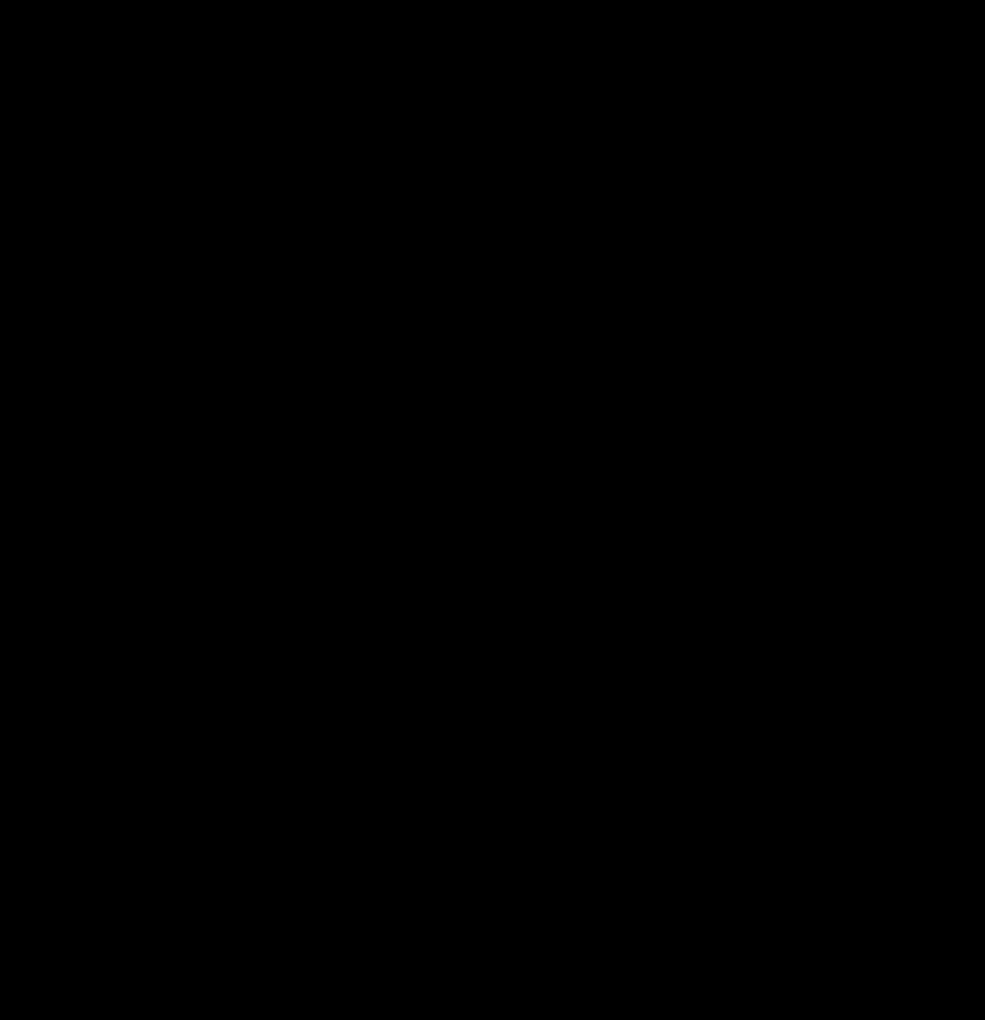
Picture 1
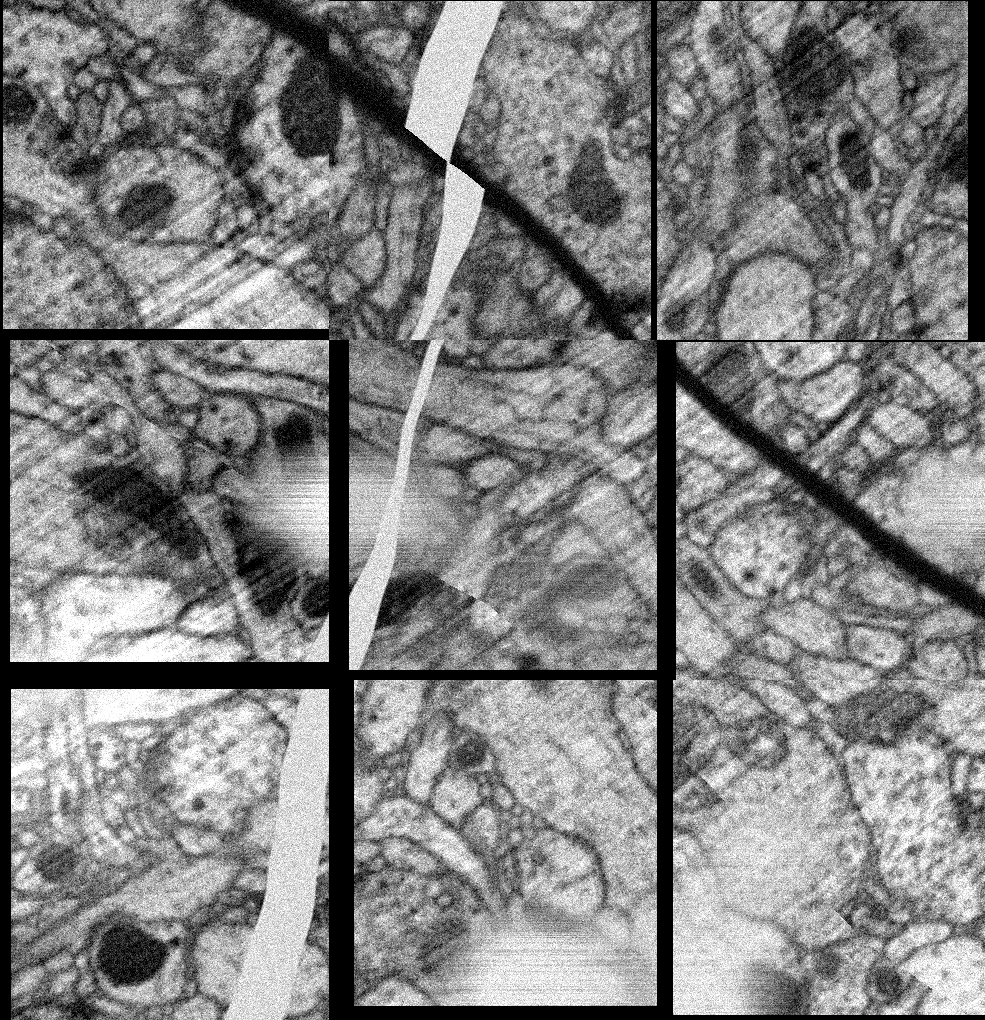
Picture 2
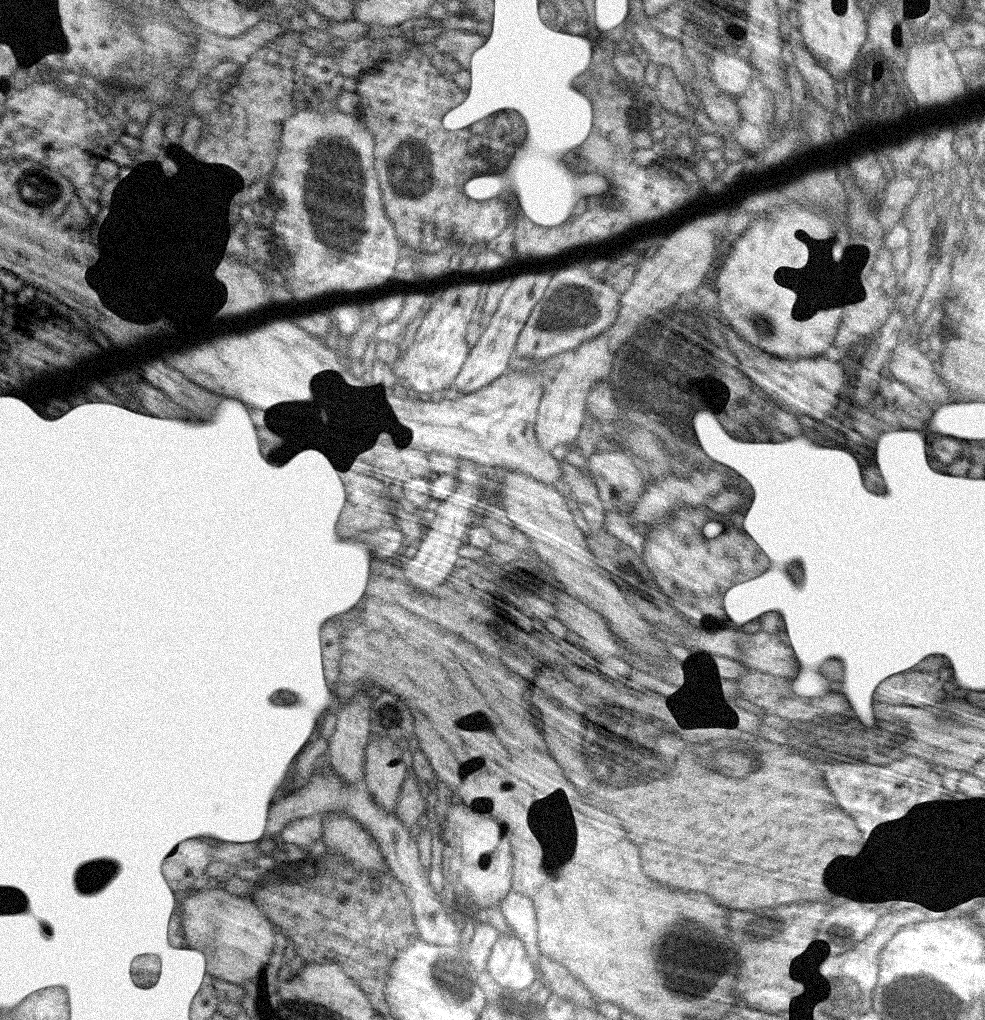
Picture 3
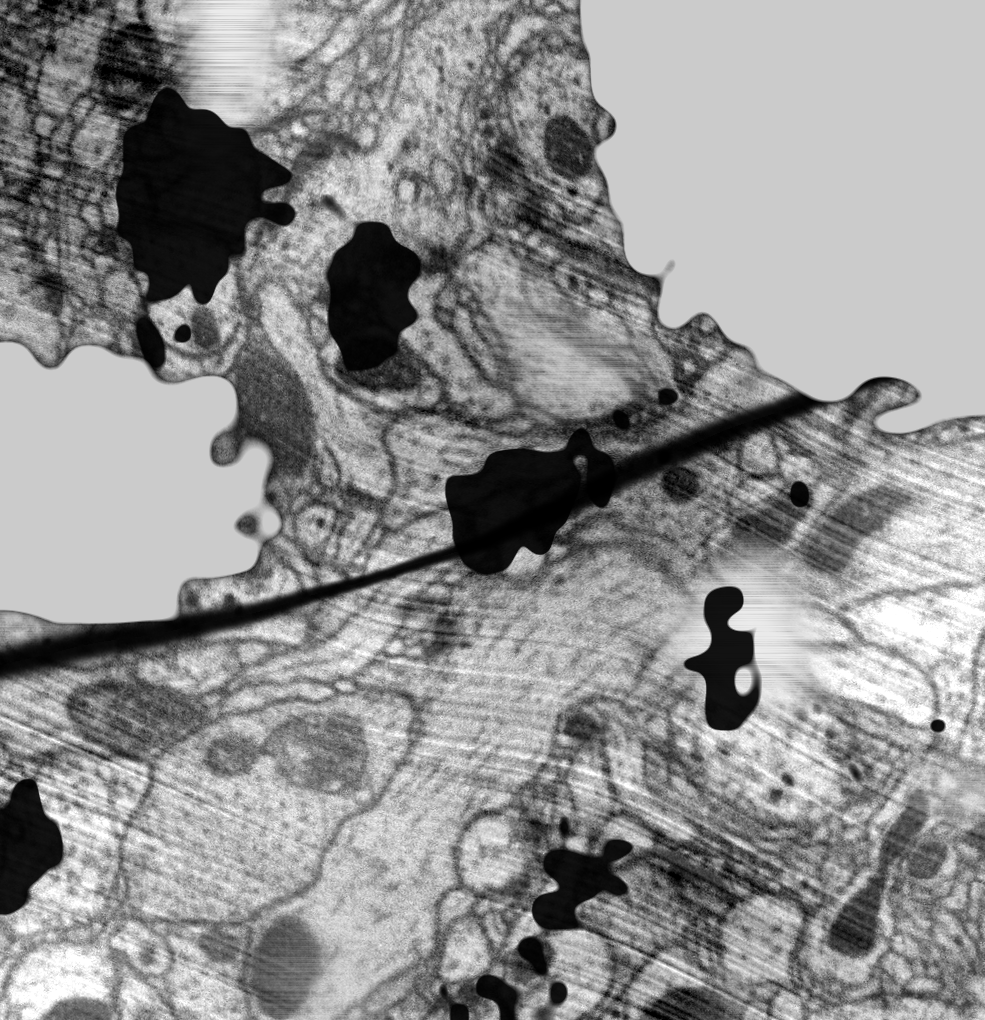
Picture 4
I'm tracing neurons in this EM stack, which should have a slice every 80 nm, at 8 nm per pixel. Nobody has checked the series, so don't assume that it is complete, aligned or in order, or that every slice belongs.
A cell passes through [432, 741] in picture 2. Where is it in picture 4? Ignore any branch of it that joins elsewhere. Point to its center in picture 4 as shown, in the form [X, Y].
[621, 750]

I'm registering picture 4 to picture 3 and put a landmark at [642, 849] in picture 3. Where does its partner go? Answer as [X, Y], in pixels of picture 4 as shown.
[317, 856]

